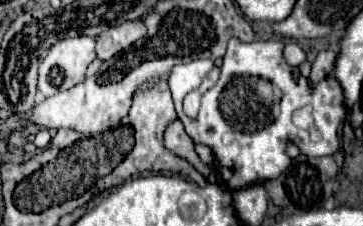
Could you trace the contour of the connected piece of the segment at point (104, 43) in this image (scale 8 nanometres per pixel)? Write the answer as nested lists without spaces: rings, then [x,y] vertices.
[[[142,18],[138,20],[128,20],[116,28],[110,28],[108,32],[100,34],[96,38],[96,54],[102,60],[112,58],[114,54],[130,48],[136,40],[146,36],[146,24]]]

